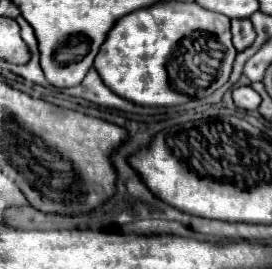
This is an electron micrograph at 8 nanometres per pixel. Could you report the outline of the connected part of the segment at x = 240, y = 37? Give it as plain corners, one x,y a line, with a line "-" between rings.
231,19
231,33
237,51
245,51
255,41
255,29
249,19

